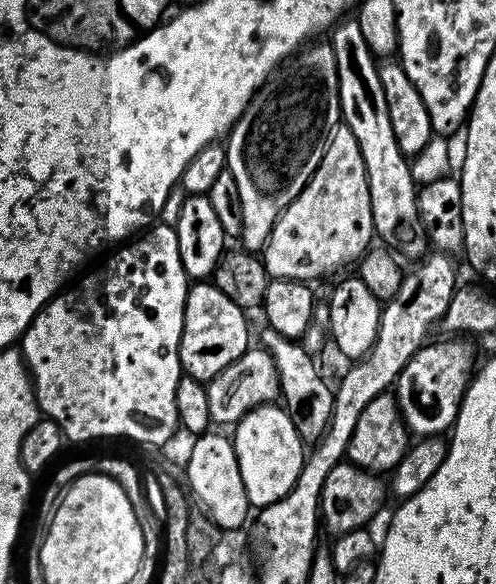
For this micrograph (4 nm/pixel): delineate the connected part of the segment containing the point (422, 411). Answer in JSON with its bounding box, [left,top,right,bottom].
[395,338,474,434]

